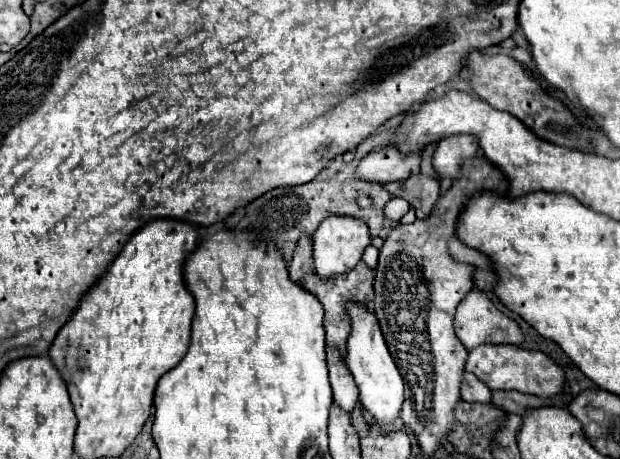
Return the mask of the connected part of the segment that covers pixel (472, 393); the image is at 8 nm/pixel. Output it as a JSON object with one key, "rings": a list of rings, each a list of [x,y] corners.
{"rings":[[[464,372],[460,394],[462,394],[460,398],[466,402],[490,402],[488,386],[484,386],[484,382],[480,382],[474,374],[468,372]]]}

